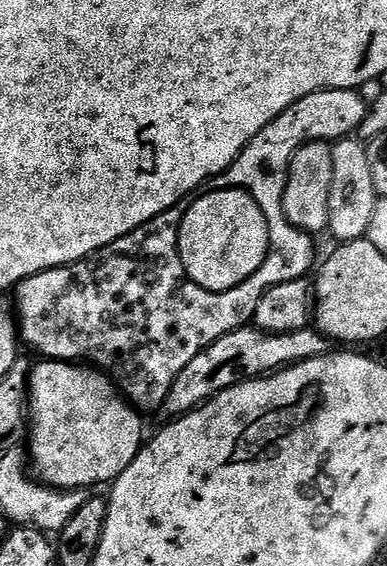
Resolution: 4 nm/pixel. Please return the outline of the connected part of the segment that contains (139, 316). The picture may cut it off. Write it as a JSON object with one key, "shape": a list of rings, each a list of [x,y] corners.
{"shape":[[[328,89],[308,93],[308,97],[300,97],[296,105],[288,105],[276,121],[272,121],[236,157],[236,161],[223,175],[214,176],[214,185],[228,185],[230,193],[236,189],[246,195],[252,203],[256,203],[268,225],[268,239],[272,241],[272,253],[264,263],[262,271],[254,279],[250,279],[244,289],[236,293],[228,293],[224,297],[214,295],[210,289],[198,285],[186,273],[186,263],[182,255],[182,209],[186,209],[185,195],[172,209],[160,213],[152,221],[140,225],[131,235],[125,235],[108,245],[90,259],[81,259],[68,267],[53,267],[47,271],[36,273],[22,280],[16,288],[16,318],[18,330],[23,344],[26,343],[42,355],[46,361],[73,363],[81,361],[110,376],[119,392],[139,412],[157,412],[168,397],[168,389],[184,373],[184,365],[196,357],[208,345],[212,345],[220,337],[233,331],[241,331],[253,320],[256,305],[260,305],[260,297],[268,293],[276,285],[284,285],[284,281],[307,278],[314,263],[314,243],[309,234],[293,227],[286,219],[282,202],[286,188],[286,174],[290,171],[290,162],[305,143],[335,144],[339,139],[353,136],[364,121],[367,100],[362,100],[357,90]]]}

